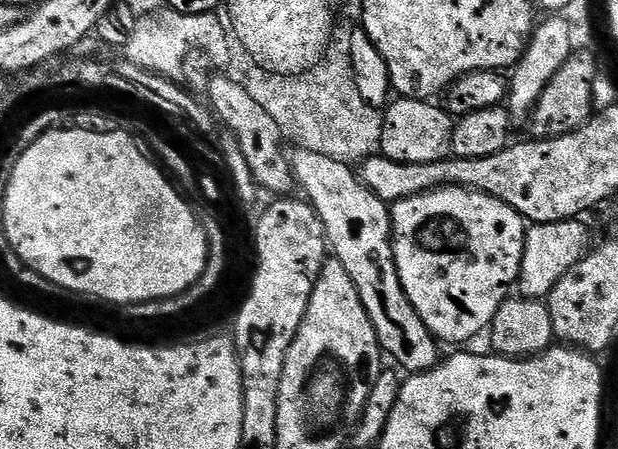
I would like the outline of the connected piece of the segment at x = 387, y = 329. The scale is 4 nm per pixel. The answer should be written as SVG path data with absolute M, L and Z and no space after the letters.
M305 147L293 148L288 156L293 180L306 192L302 193L318 213L333 256L350 274L350 279L359 290L381 350L396 359L407 374L419 374L436 366L440 360L439 342L410 304L398 277L389 204L375 197L349 164Z

